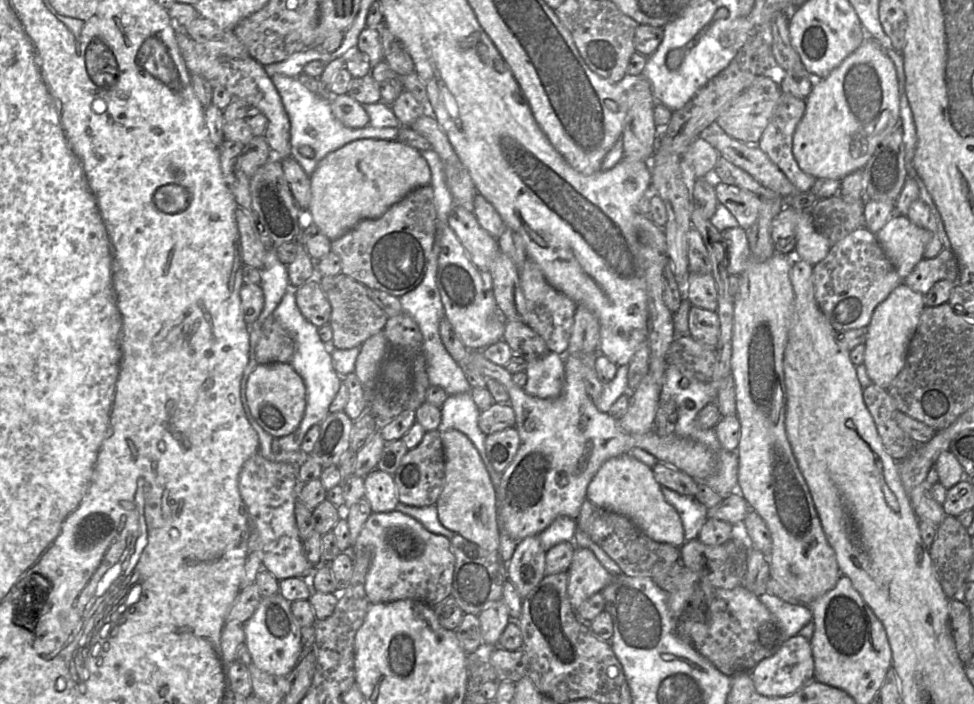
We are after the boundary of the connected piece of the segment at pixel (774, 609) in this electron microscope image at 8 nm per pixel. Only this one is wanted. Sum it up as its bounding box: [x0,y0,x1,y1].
[759,592,813,640]

